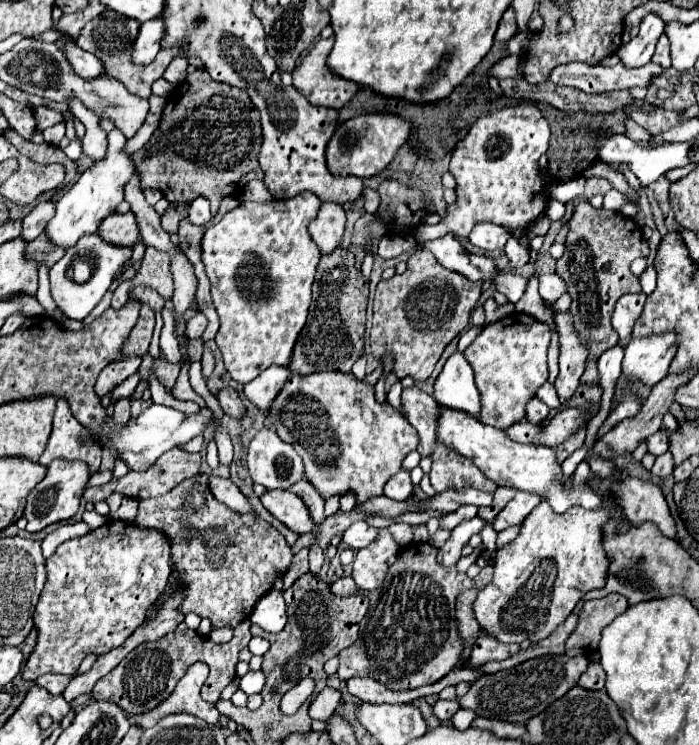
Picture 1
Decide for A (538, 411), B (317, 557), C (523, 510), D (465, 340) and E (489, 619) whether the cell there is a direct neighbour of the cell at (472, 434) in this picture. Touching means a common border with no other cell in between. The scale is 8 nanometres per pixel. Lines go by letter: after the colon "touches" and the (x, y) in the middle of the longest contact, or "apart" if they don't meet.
A: apart
B: apart
C: touches (531, 492)
D: apart
E: touches (577, 505)

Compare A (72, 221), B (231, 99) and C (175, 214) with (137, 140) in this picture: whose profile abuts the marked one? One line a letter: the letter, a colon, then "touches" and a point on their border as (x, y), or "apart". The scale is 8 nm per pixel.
A: touches (125, 148)
B: touches (150, 137)
C: apart

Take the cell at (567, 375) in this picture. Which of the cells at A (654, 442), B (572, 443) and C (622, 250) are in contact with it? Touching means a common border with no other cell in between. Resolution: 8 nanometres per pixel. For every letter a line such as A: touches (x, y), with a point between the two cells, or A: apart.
A: apart
B: apart
C: touches (577, 335)

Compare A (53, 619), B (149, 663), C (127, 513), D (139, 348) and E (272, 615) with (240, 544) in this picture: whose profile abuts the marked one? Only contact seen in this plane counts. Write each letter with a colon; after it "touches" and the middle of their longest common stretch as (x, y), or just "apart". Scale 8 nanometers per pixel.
A: touches (165, 535)
B: touches (231, 636)
C: touches (137, 511)
D: apart
E: touches (257, 602)

